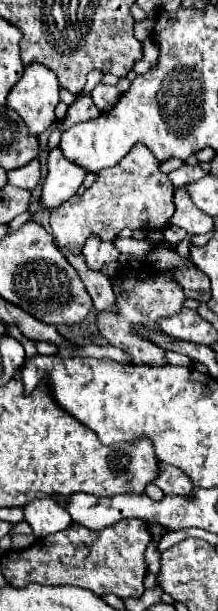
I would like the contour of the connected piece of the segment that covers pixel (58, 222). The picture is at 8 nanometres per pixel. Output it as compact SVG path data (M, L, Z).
M135 145L119 165L97 173L97 181L85 189L83 195L75 195L57 211L51 211L51 229L57 247L79 255L91 235L97 235L101 241L113 241L125 227L145 231L165 229L175 213L173 193L175 187L169 177L159 171L155 155L145 145Z

